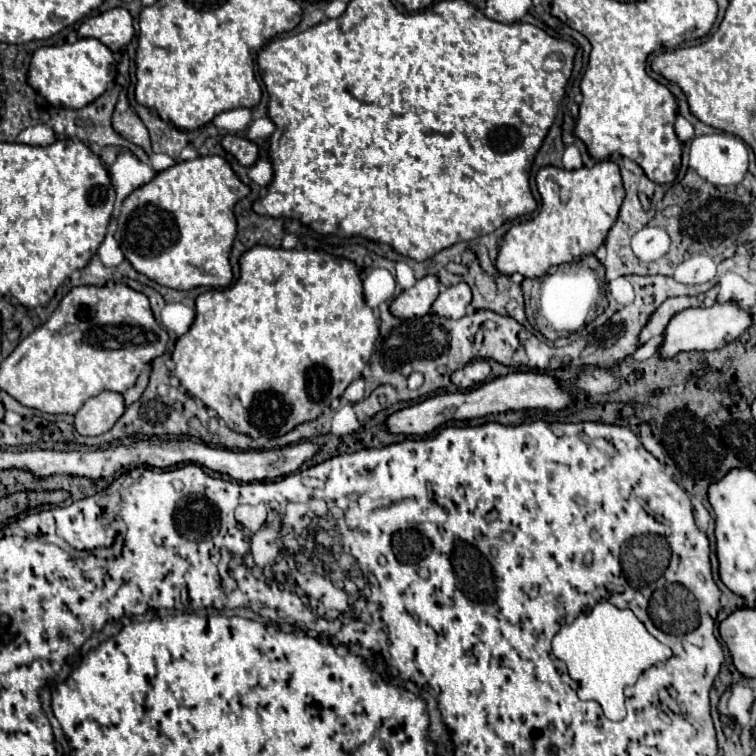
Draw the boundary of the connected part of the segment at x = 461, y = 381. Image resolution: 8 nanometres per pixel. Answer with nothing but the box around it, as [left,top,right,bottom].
[450,360,490,390]

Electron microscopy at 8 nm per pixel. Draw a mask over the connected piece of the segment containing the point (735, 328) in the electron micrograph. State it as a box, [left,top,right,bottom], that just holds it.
[660,302,752,358]

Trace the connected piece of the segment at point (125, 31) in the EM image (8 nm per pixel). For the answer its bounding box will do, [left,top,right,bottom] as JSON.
[78,8,134,52]

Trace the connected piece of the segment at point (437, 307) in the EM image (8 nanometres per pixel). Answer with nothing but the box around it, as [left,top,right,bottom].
[432,282,472,318]

